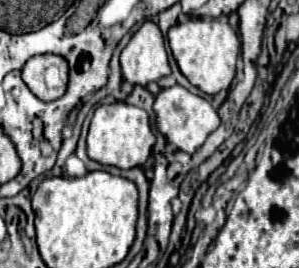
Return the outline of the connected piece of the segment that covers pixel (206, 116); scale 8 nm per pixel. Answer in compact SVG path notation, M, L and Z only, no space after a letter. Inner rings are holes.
M171 86L171 88L161 90L155 98L153 110L155 110L157 130L167 138L167 142L171 142L175 148L189 152L189 154L197 152L207 140L207 136L221 124L217 110L213 110L205 98L191 94L183 86Z

